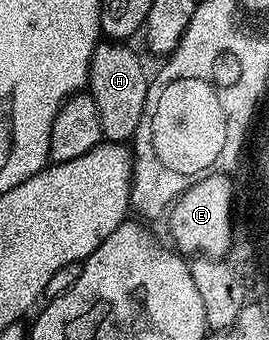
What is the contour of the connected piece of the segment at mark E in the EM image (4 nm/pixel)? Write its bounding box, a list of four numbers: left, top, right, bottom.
[169,171,236,259]

